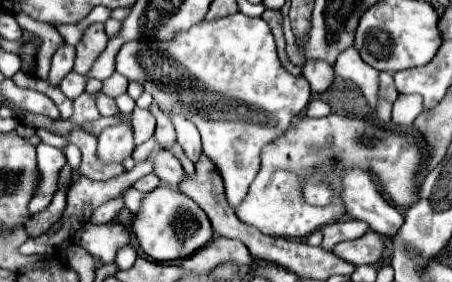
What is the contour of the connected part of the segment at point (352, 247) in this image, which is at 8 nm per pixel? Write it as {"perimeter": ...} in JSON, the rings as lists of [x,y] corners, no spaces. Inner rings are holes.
{"perimeter":[[[368,230],[368,232],[366,232],[362,238],[358,238],[358,240],[350,240],[350,242],[340,242],[340,244],[336,244],[332,252],[334,252],[336,256],[344,258],[346,262],[354,264],[354,266],[376,264],[376,262],[382,260],[384,236]],[[372,256],[380,256],[380,258],[372,258]]]}

